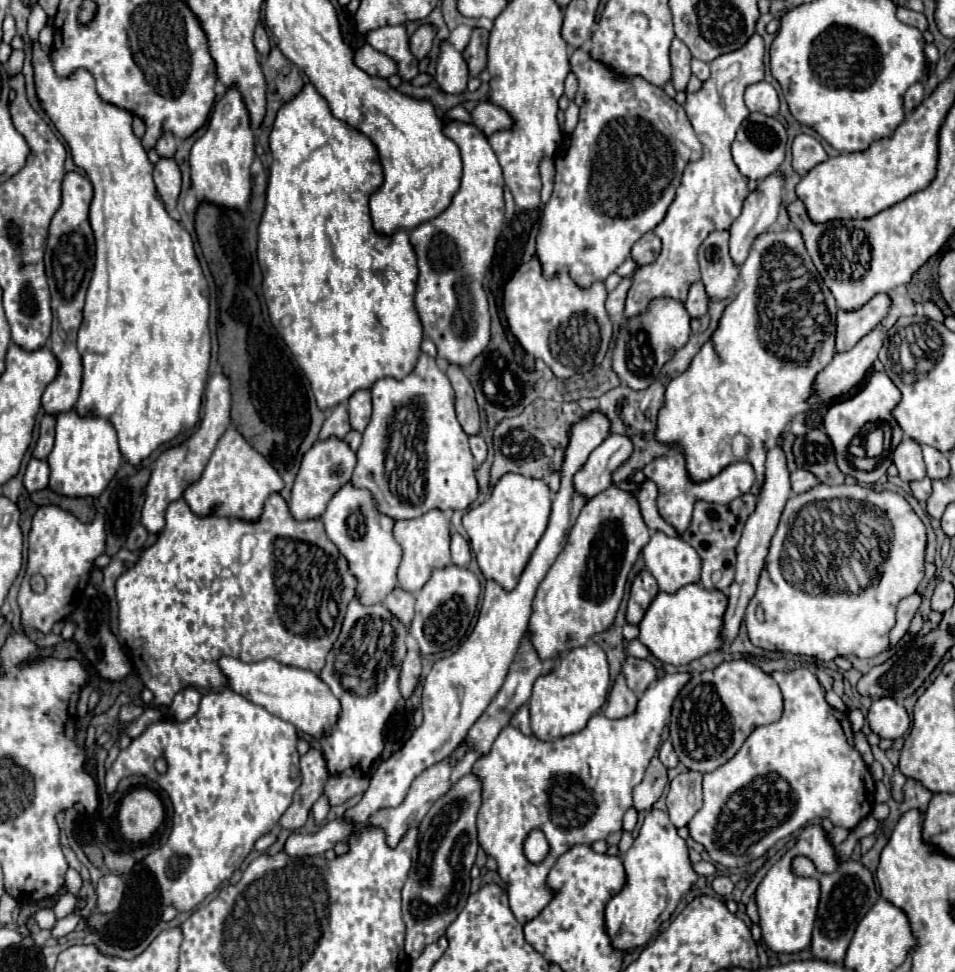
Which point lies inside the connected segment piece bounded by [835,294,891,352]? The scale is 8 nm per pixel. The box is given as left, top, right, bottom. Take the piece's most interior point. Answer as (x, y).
(851, 326)

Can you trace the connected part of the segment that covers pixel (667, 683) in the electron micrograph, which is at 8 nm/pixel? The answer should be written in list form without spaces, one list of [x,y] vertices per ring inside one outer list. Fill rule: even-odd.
[[[665,674],[639,698],[633,716],[609,720],[603,714],[595,714],[581,732],[559,738],[557,742],[541,742],[535,736],[521,734],[513,726],[505,726],[495,738],[491,750],[477,758],[473,772],[483,782],[483,806],[477,816],[479,844],[487,856],[497,860],[497,872],[507,884],[509,906],[521,924],[535,918],[551,902],[553,890],[547,886],[547,874],[563,852],[575,844],[591,846],[593,842],[605,840],[609,834],[621,830],[621,818],[633,806],[631,792],[641,782],[649,760],[659,748],[671,704],[687,680],[689,674]],[[531,830],[541,830],[549,842],[549,854],[539,864],[533,864],[523,856],[523,842]]]

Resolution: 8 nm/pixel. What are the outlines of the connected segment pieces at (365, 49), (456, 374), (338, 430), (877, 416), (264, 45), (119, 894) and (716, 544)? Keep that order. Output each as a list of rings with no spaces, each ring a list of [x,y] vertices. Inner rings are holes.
[[[363,44],[359,50],[355,50],[355,64],[369,76],[377,78],[389,78],[397,72],[397,64],[389,56],[375,52],[369,44]]]
[[[447,366],[447,376],[455,390],[455,414],[467,436],[479,434],[479,410],[471,382],[457,366]]]
[[[339,404],[327,416],[327,420],[325,420],[325,424],[323,424],[321,432],[319,432],[319,440],[327,440],[327,436],[339,436],[339,438],[343,438],[349,430],[351,430],[351,426],[349,426],[347,404]]]
[[[873,372],[873,374],[869,376],[867,384],[863,386],[863,390],[861,390],[857,396],[849,398],[849,400],[845,400],[845,402],[833,404],[833,406],[829,408],[829,412],[825,414],[823,426],[825,426],[827,436],[829,436],[831,442],[833,442],[839,468],[841,468],[845,474],[855,476],[861,484],[873,484],[873,482],[877,482],[877,480],[884,477],[892,460],[890,458],[883,459],[882,462],[871,471],[857,470],[857,468],[847,460],[847,446],[849,446],[849,442],[853,440],[853,436],[855,436],[867,422],[879,422],[879,420],[881,420],[881,422],[886,422],[892,426],[895,420],[893,416],[891,416],[891,410],[899,404],[899,400],[901,400],[901,392],[899,392],[899,388],[891,382],[891,378],[889,378],[885,372]]]
[[[261,24],[255,28],[255,48],[257,48],[257,52],[259,52],[261,58],[267,58],[267,56],[269,56],[271,46],[269,46],[267,32],[265,32],[265,28],[263,28]]]
[[[105,874],[97,882],[97,908],[101,914],[115,912],[124,896],[125,884],[117,874]]]
[[[743,494],[729,504],[709,504],[709,502],[697,502],[695,504],[691,526],[683,532],[681,538],[687,544],[691,544],[703,560],[701,584],[707,590],[713,590],[713,588],[721,590],[721,592],[729,590],[729,586],[733,582],[733,576],[735,576],[735,548],[739,544],[741,530],[747,522],[749,514],[755,510],[755,502],[757,502],[757,498],[753,494]],[[715,572],[719,572],[719,576],[721,576],[717,582],[711,578]]]

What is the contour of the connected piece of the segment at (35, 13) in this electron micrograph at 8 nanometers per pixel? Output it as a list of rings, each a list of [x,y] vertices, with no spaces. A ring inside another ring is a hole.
[[[35,4],[31,10],[31,16],[29,16],[29,22],[27,22],[27,36],[29,36],[31,44],[37,42],[37,36],[45,24],[47,24],[47,14],[39,4]]]

